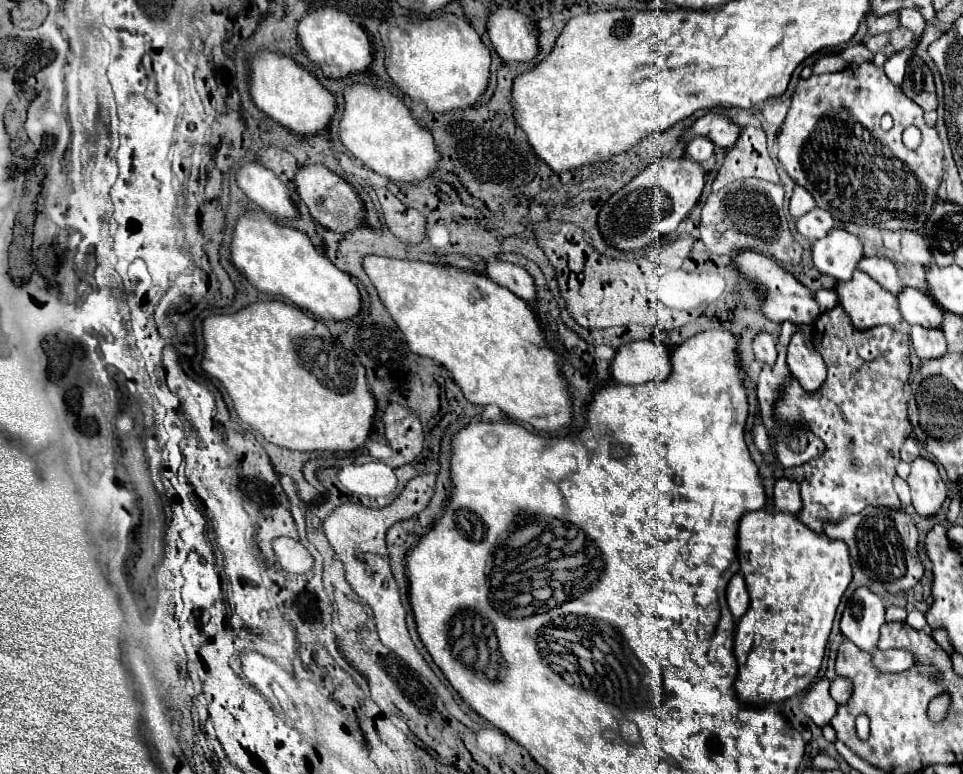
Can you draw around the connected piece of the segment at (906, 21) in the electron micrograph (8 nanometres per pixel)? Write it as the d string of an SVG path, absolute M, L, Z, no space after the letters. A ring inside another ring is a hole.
M899 9L899 23L907 29L911 29L915 33L915 39L921 37L923 29L925 29L925 19L921 17L919 11L911 11L911 9Z

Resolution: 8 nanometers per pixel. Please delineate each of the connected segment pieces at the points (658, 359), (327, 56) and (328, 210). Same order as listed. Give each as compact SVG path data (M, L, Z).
M631 341L617 349L611 375L623 385L643 385L669 377L669 351L657 341Z
M319 7L309 11L309 15L305 15L297 25L297 37L303 53L313 63L317 63L327 77L345 77L347 73L367 69L371 63L371 43L367 33L357 23L353 23L345 11L335 7Z
M325 165L301 167L295 175L295 183L297 183L297 193L299 193L301 201L309 207L311 217L315 221L319 221L323 227L337 231L337 233L347 233L363 223L363 217L365 217L363 201L359 199L355 189L345 179L341 179L339 175L329 171Z

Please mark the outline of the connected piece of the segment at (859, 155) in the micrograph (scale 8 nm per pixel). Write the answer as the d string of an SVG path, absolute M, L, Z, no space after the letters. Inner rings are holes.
M853 63L853 65L847 65L845 71L839 71L839 73L815 75L815 109L813 109L813 101L807 101L807 103L805 103L805 101L797 101L797 109L789 109L789 113L787 113L787 117L785 117L785 121L783 121L783 125L781 125L781 131L779 131L777 141L779 141L779 155L777 155L777 159L781 161L781 165L785 167L785 171L789 173L789 177L791 177L797 185L805 187L805 189L813 195L813 199L817 201L817 207L829 211L829 213L831 213L837 221L841 221L841 223L847 223L847 221L849 221L849 223L873 225L873 227L889 229L889 231L905 231L905 229L915 229L915 231L919 231L919 229L925 225L925 219L929 217L929 211L933 211L935 191L937 191L939 181L941 181L941 175L943 175L943 147L941 147L941 139L939 139L935 127L925 125L925 121L923 121L923 109L921 109L917 103L913 103L911 99L907 99L901 91L897 91L897 89L889 83L885 71L879 69L879 67L875 67L873 63L861 63L861 65ZM883 113L889 113L889 115L893 115L893 119L895 119L895 127L889 129L889 131L883 131L881 125L879 125ZM907 125L917 125L917 127L921 129L923 141L921 141L921 145L919 145L917 149L907 149L907 147L903 145L903 141L901 141L901 133L903 133L903 129L905 129Z

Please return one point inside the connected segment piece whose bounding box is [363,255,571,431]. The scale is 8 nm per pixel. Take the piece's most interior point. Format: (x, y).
(489, 339)

